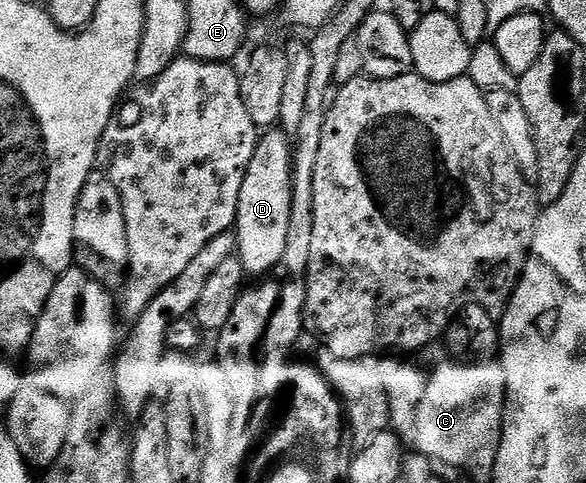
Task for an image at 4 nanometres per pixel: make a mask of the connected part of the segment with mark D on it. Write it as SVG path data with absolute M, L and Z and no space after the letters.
M269 129L258 138L251 165L245 170L243 189L239 189L235 255L241 260L246 276L265 277L283 255L291 216L294 154L290 136L280 129Z

